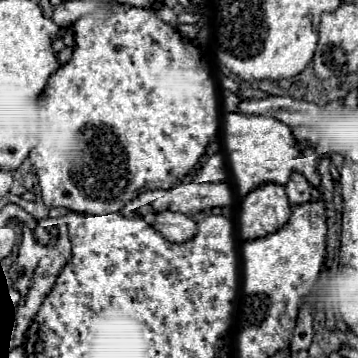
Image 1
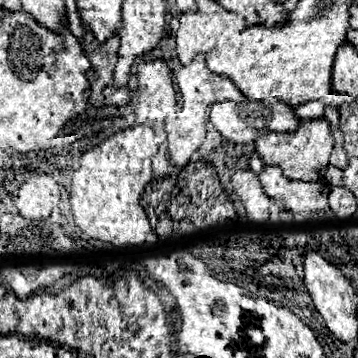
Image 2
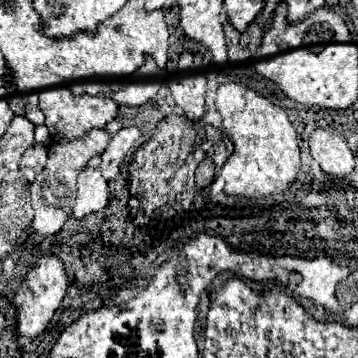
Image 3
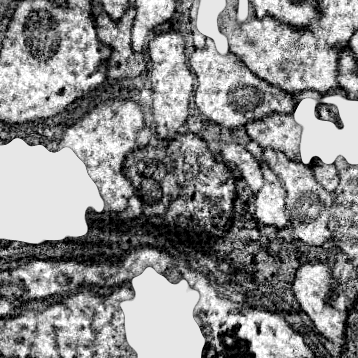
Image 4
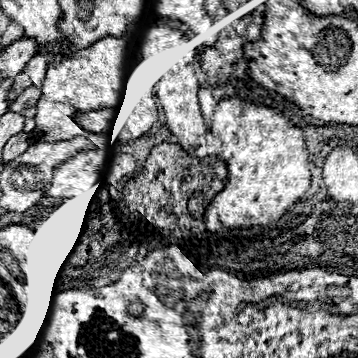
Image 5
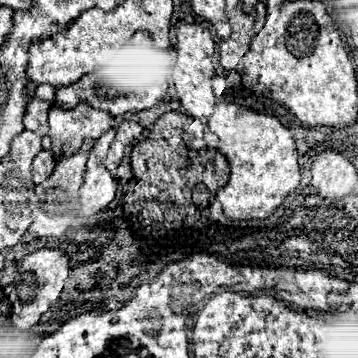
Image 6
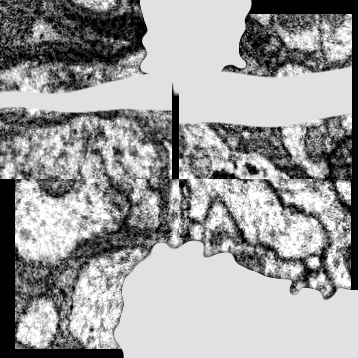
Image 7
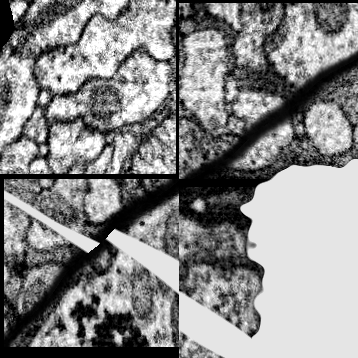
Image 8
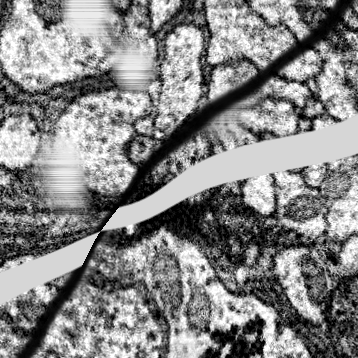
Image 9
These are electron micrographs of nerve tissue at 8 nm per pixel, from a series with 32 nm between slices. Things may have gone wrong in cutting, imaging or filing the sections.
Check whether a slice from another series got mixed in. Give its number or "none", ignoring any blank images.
1

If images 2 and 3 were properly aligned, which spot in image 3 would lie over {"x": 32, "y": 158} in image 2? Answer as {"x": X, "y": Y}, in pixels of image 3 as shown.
{"x": 332, "y": 118}

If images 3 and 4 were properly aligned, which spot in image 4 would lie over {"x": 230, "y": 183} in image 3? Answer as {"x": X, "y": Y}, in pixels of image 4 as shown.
{"x": 121, "y": 203}

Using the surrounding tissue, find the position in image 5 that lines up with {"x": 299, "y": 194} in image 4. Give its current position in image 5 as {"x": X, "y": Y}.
{"x": 38, "y": 167}

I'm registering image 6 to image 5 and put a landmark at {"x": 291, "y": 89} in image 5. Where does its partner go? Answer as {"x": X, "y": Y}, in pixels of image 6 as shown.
{"x": 275, "y": 93}

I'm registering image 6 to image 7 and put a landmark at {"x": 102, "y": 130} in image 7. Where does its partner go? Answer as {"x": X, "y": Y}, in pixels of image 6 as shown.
{"x": 248, "y": 308}

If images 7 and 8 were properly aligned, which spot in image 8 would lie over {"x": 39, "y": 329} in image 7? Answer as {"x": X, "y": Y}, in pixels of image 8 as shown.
{"x": 326, "y": 136}

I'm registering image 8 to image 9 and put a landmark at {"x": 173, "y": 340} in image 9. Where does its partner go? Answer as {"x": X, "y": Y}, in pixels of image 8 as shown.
{"x": 167, "y": 324}

